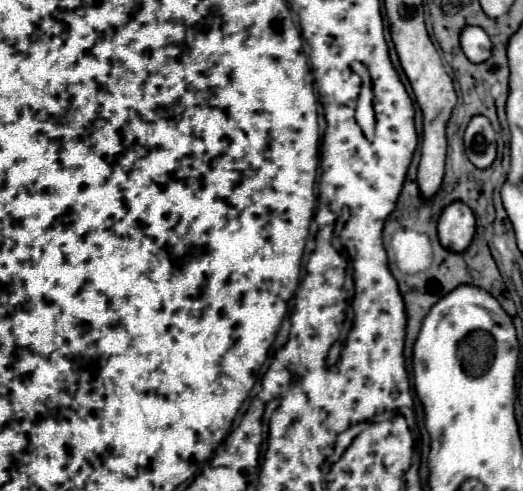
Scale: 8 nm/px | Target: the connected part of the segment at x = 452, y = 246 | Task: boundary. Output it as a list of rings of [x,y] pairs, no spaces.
[[[455,201],[439,217],[439,243],[449,251],[465,251],[475,235],[473,211]]]

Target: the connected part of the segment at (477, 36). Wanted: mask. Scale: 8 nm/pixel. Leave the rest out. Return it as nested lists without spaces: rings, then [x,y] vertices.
[[[465,27],[461,33],[461,47],[471,63],[483,63],[491,57],[491,39],[481,27]]]

